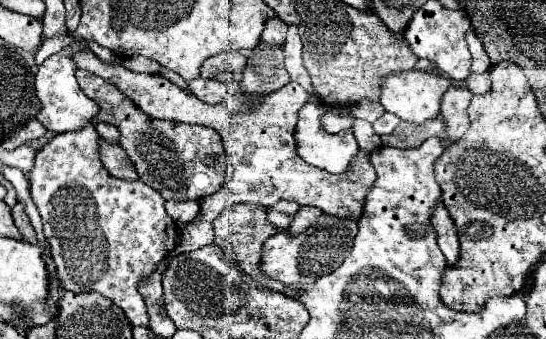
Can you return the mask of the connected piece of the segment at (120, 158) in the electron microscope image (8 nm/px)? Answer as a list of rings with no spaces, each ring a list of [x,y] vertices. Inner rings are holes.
[[[99,138],[99,158],[107,172],[115,178],[125,178],[125,180],[137,180],[137,172],[125,150],[121,150],[119,144],[109,144],[107,140]]]

